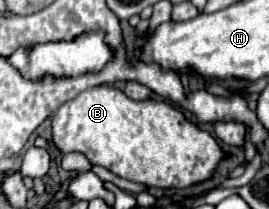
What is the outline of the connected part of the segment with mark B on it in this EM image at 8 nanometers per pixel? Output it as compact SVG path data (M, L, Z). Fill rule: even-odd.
M109 85L85 89L75 99L63 103L53 113L53 141L63 153L81 151L91 163L103 165L133 183L159 189L187 189L203 183L213 177L217 165L229 155L205 129L185 119L183 111L175 105L165 101L133 101L121 89Z

